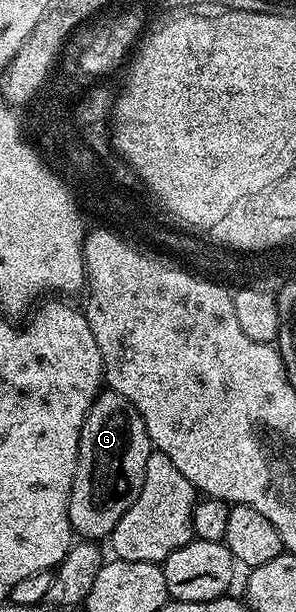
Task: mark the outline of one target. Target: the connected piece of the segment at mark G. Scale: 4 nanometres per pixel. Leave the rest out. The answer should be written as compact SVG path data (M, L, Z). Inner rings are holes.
M111 389L101 390L80 430L78 461L70 493L70 525L84 541L107 540L122 521L122 513L138 501L142 481L146 481L146 461L153 453L142 417L122 397Z

